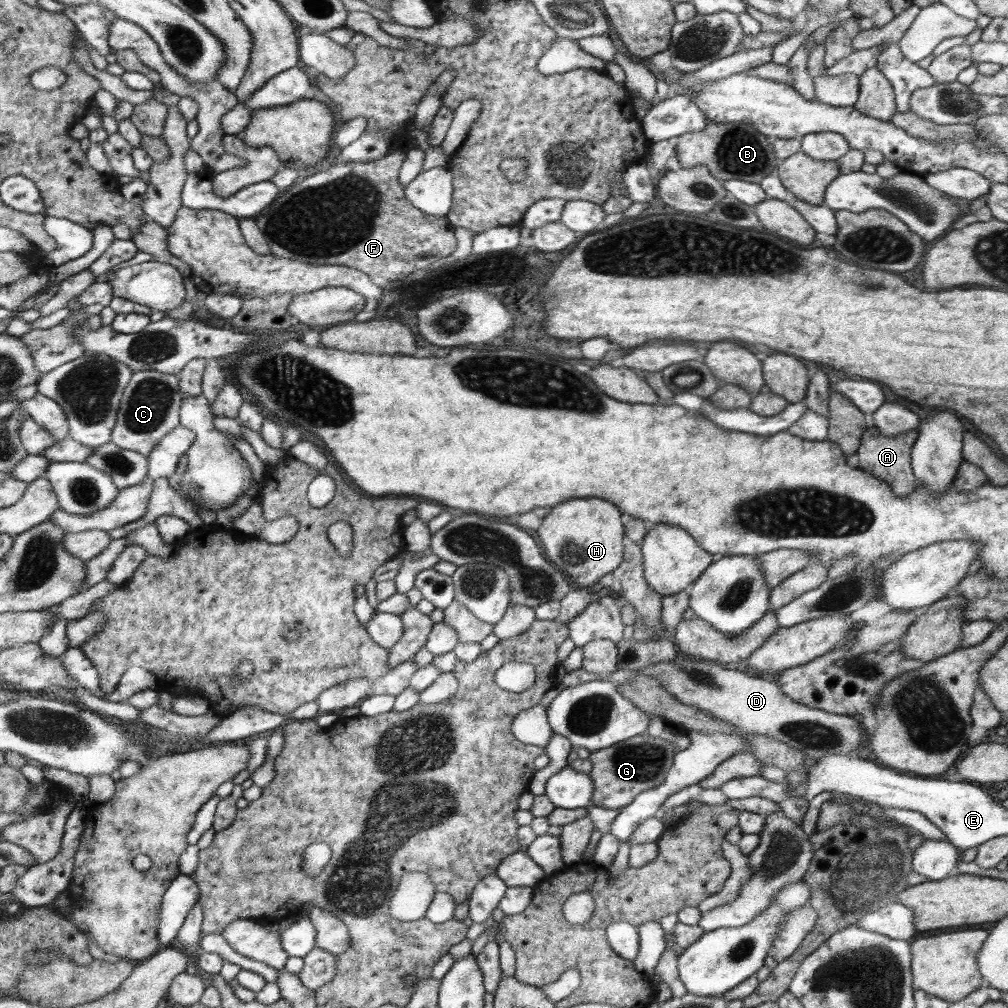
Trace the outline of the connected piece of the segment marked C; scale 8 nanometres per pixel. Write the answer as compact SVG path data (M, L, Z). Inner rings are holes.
M133 371L130 383L126 385L120 399L116 424L110 435L111 441L120 448L148 456L148 452L156 447L168 431L180 425L182 399L177 375L158 371Z

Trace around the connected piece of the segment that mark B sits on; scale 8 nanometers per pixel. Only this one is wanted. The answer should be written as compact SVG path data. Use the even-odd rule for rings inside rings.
M708 118L702 130L686 132L677 137L675 155L682 168L704 165L709 168L712 176L722 181L738 179L760 184L760 180L776 172L778 166L771 139L758 132L751 124L717 123Z

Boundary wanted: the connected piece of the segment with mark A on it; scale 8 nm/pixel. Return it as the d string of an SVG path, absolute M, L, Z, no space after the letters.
M874 425L866 428L861 438L860 447L856 451L860 469L864 469L864 471L872 473L872 476L884 480L892 487L892 491L900 497L913 493L917 487L917 480L911 467L910 451L912 451L912 445L918 439L918 435L918 429L912 429L888 437Z

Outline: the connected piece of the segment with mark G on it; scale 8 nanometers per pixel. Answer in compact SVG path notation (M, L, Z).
M644 734L623 740L610 748L591 751L589 760L593 767L588 775L594 788L591 804L618 810L629 806L640 792L661 785L668 768L673 766L675 756L672 744L662 738L650 738Z

